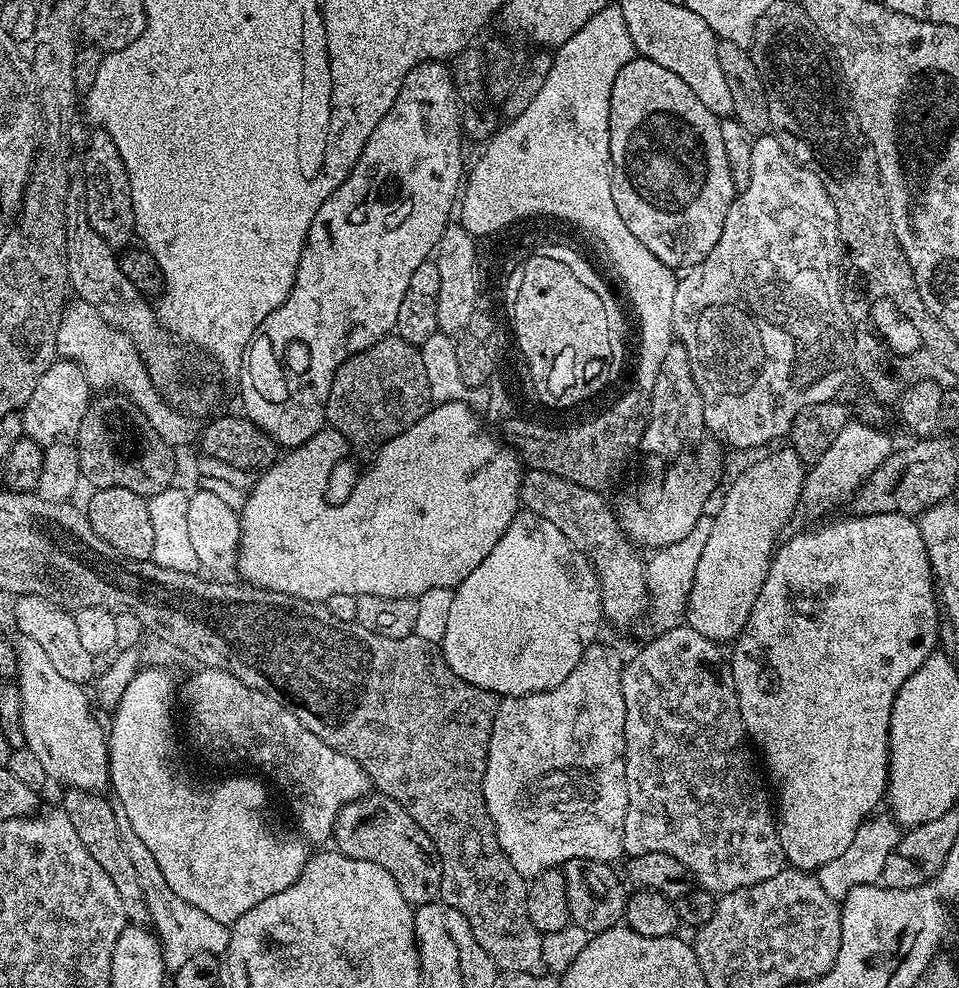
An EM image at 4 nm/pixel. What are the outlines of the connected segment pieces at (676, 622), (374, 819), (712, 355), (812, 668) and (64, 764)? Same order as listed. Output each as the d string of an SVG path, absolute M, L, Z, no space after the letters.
M702 515L698 518L698 522L694 522L694 530L690 530L690 534L686 534L686 538L678 538L678 542L670 542L664 548L655 549L649 555L652 557L647 557L644 577L648 583L650 601L650 615L647 617L649 633L659 634L666 630L674 630L685 623L690 590L694 586L694 574L698 571L702 549L710 539L711 529L712 516Z
M369 794L359 800L350 802L340 811L334 825L334 844L344 856L358 858L366 862L374 862L382 866L382 870L390 870L394 882L398 882L398 890L402 890L402 898L406 898L413 906L421 904L435 904L440 900L440 887L442 886L442 862L430 834L398 806L398 802L391 800L383 794Z
M772 134L757 136L752 141L750 154L750 186L737 192L730 210L726 210L726 222L722 222L722 234L718 242L714 242L714 250L706 254L702 262L687 269L677 279L674 290L674 322L672 331L675 339L686 350L690 358L690 370L694 374L694 382L702 394L704 407L704 426L709 433L721 436L732 448L760 448L779 436L787 437L792 430L794 418L806 406L814 406L818 402L837 399L848 380L848 372L853 371L852 323L846 314L844 305L844 289L842 287L842 249L840 231L838 230L838 214L834 210L834 202L830 198L828 188L819 175L815 176L808 168L795 164L788 157L788 152L772 137Z
M897 512L873 516L852 514L849 517L849 520L840 520L837 524L821 523L811 530L785 539L777 547L766 574L766 582L762 582L762 590L758 590L754 610L750 610L750 618L731 645L732 654L730 652L744 729L752 744L754 742L758 747L764 748L768 772L776 783L774 804L778 809L784 859L797 872L809 874L844 854L854 842L854 834L858 832L858 828L877 811L875 808L885 799L888 790L888 735L894 698L898 690L902 690L902 682L906 682L906 678L910 678L910 674L914 674L914 670L921 668L926 658L937 651L942 627L942 609L938 603L930 558L922 542L919 523L913 517Z
M19 641L16 675L22 694L22 734L25 745L42 762L49 781L68 784L69 789L103 793L109 787L108 738L92 717L88 696L81 685L62 678L38 642Z

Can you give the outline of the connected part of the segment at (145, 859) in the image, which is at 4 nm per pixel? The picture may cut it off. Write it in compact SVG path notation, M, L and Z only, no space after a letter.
M140 840L131 841L130 851L134 858L134 870L138 870L138 874L144 879L142 888L148 888L148 893L146 893L148 915L151 927L164 949L165 969L175 970L196 954L206 952L219 957L227 953L232 937L231 927L218 922L217 919L210 918L209 914L204 914L202 910L198 910L197 906L190 905L174 894L170 886L166 886L166 878L162 878L162 870L158 870L154 858L145 853Z

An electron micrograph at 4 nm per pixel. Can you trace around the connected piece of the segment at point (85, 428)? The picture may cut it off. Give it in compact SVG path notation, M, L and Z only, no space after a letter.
M123 394L97 396L100 397L97 400L95 397L86 414L82 414L82 422L74 434L81 477L87 483L89 480L93 489L134 490L134 494L145 498L173 487L177 453L148 424L139 406Z

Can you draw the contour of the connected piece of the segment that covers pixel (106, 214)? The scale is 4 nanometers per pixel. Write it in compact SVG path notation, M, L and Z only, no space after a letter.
M96 130L89 138L88 149L84 152L84 176L88 179L88 185L82 191L82 207L94 234L101 235L111 248L123 250L129 247L136 236L130 178L126 174L122 154L118 154L118 146L114 146L108 132Z

